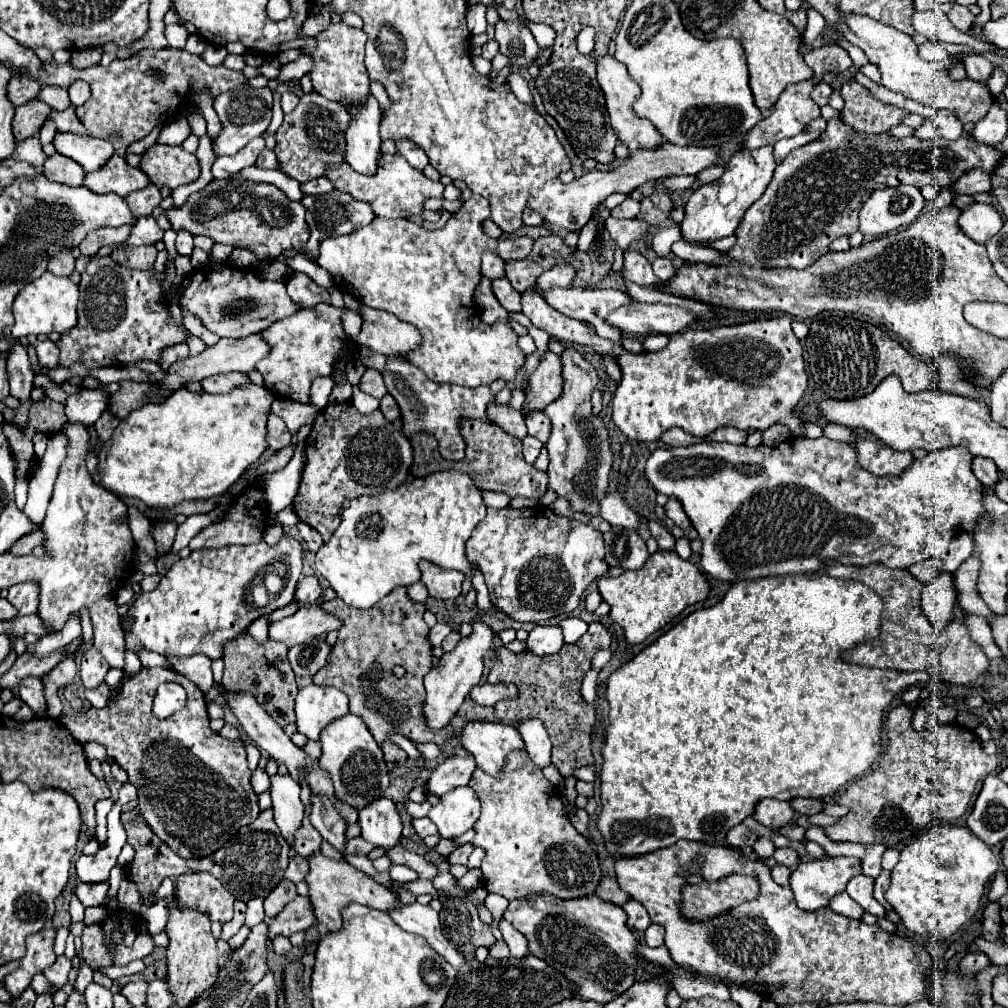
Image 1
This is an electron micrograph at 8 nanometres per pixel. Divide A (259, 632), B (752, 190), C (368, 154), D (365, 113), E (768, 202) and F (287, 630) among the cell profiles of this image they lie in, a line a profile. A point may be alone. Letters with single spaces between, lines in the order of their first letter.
A
B
C D
E
F

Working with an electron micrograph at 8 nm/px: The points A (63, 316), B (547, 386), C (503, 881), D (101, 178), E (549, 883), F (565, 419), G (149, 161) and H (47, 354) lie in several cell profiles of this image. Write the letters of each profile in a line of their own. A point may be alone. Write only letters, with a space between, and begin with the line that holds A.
A
B
C E
D
F
G
H

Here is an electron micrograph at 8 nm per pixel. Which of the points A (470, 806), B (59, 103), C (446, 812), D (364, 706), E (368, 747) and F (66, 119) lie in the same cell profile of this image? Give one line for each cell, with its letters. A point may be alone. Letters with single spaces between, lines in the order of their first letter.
A C
B
D
E
F

